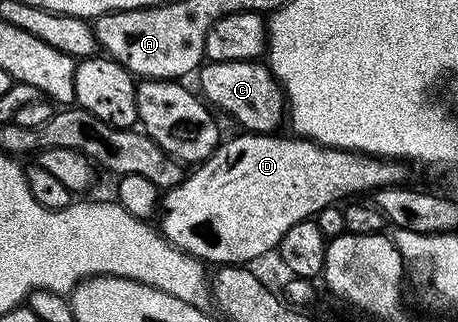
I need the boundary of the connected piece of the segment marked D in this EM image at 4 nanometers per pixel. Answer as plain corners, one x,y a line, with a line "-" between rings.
242,131
239,132
239,134
239,137
234,137
231,139
231,141
228,141
228,139
223,140
221,144
218,146
218,148
215,150
215,152
211,154
211,156
207,158
206,161
202,162
197,167
191,168
189,172
187,172
185,176
183,176
182,181
178,185
174,185
171,187
171,189
165,190
164,196
161,198
160,201
160,217
162,213
162,225
160,224
160,232
162,236
165,237
167,241
170,241
178,249
182,249
186,253
191,253
193,257
198,258
199,262
206,263
206,261
211,261
211,263
214,264
214,267
221,267
224,265
245,266
247,263
254,263
250,261
256,260
257,257
264,256
265,253
273,254
275,250
277,250
278,244
280,243
280,239
284,239
284,234
286,234
288,230
291,229
291,227
296,227
296,223
300,223
301,221
309,221
311,219
317,218
318,213
321,212
322,209
328,207
329,205
337,205
339,203
345,202
347,199
350,199
345,199
345,197
350,197
353,195
353,193
368,192
367,194
369,194
371,191
377,191
379,189
392,188
394,186
405,186
408,181
406,180
406,176
409,175
411,169
411,166
407,164
407,162
405,161
400,161
397,159
387,159
385,157
371,157
368,153
355,153
353,149
332,149
329,145
320,145
317,141
303,139
297,135
289,135
290,137
278,137
282,135
271,135
268,133
252,133
249,131

